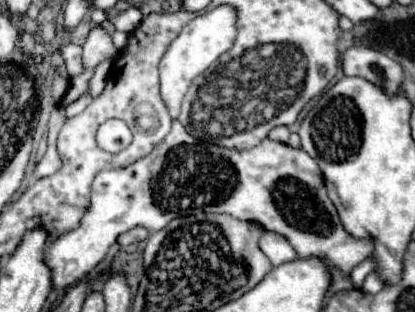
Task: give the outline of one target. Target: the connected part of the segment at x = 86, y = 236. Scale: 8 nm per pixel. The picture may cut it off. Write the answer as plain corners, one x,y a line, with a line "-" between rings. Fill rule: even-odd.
167,134
165,140
153,150
153,154
127,166
127,170
103,170
97,174
91,190
91,204
79,228
63,234
47,246
43,262
51,270
53,288
63,290
91,274
103,262
107,250
115,244
119,234
135,226
157,232
167,226
167,222
179,216
195,214
195,210
227,212
239,220
259,222
265,230
283,234
299,254
299,258
325,258
333,268
341,270
343,274
349,274
359,262
373,254
371,240
357,240
343,228
337,210
327,196
319,166
315,166
315,160
301,148
291,148
287,144
265,138
259,146
239,152
201,142
189,134

